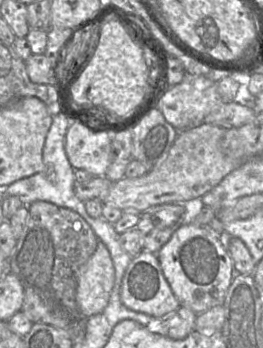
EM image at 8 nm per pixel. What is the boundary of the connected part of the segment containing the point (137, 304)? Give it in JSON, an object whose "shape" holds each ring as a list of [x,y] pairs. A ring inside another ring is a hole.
{"shape":[[[141,252],[127,266],[122,279],[120,299],[128,309],[154,318],[165,318],[181,306],[164,276],[157,254],[150,252]]]}

